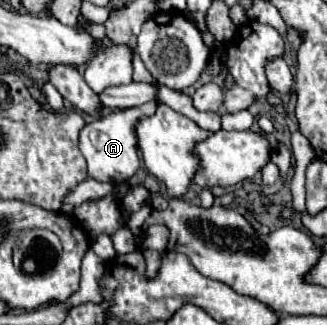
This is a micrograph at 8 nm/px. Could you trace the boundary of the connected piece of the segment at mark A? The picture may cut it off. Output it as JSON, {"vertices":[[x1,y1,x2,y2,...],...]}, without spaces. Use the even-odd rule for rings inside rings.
{"vertices":[[150,100,148,104,142,104,140,108,126,108,126,110,112,110,108,114,102,114,94,118,90,124,86,124,80,130,78,136,78,148,82,156,86,158,88,164,88,176,100,182,110,182,110,184,122,184,140,166,138,158,138,146,136,146,136,134,134,134,134,124,142,116,152,116,156,110,156,100]]}

